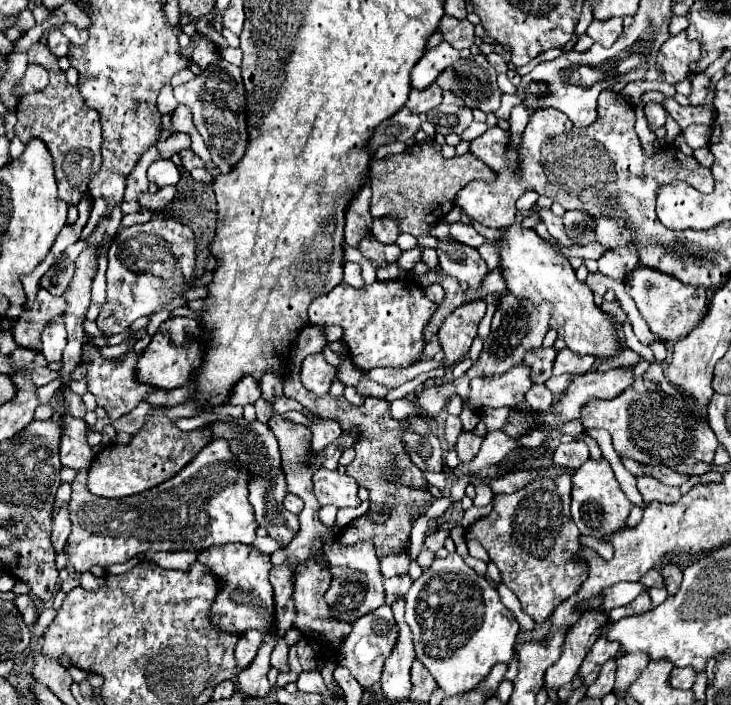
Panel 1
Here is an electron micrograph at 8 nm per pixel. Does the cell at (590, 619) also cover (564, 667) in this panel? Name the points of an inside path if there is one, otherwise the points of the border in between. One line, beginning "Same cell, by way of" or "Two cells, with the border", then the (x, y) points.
Same cell, by way of (566, 667)

